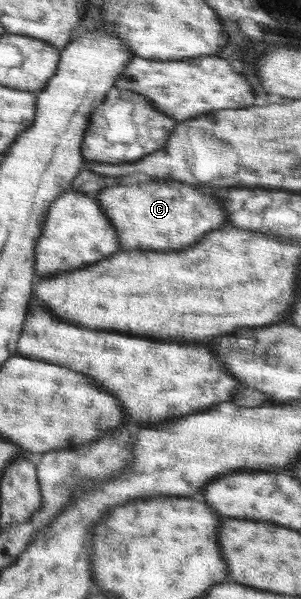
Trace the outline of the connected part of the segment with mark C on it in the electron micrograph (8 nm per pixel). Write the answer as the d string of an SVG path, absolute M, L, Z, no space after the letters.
M151 181L145 187L112 186L103 189L95 199L117 230L121 252L183 251L195 246L209 232L226 226L227 221L221 199L179 181Z

